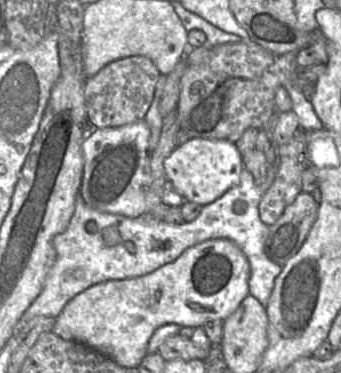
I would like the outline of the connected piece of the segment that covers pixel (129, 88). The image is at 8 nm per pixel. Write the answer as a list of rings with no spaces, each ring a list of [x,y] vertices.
[[[145,56],[125,57],[107,64],[86,80],[84,92],[88,126],[98,129],[119,127],[144,119],[159,77],[157,67]]]

